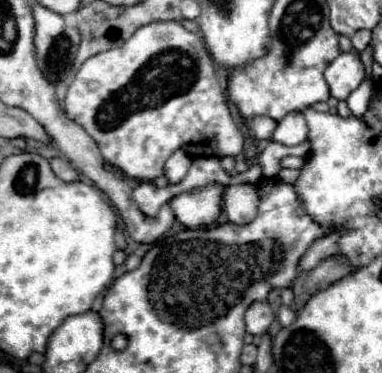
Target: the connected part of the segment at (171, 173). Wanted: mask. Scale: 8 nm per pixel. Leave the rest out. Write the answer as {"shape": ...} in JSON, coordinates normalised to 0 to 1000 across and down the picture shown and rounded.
{"shape":[[[461,402],[429,440],[429,472],[440,477],[445,493],[466,493],[487,472],[497,440],[503,440],[503,424],[482,402]]]}

